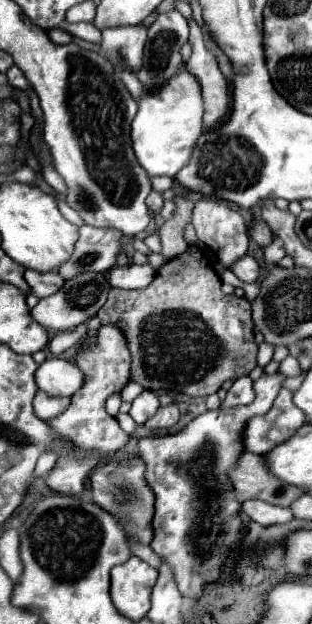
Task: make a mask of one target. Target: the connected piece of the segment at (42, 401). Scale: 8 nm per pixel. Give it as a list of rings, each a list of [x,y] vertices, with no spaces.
[[[37,391],[33,407],[35,407],[35,415],[43,421],[49,421],[51,417],[57,417],[59,413],[63,413],[69,405],[69,397],[49,397],[43,391]]]

